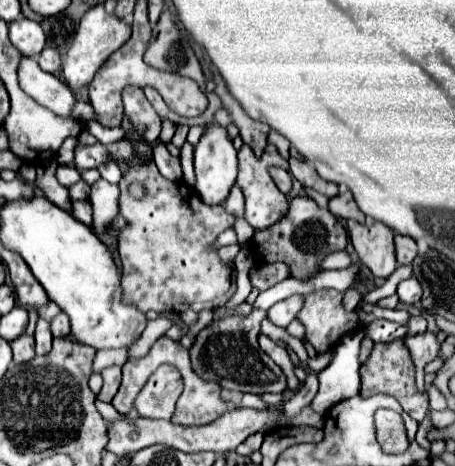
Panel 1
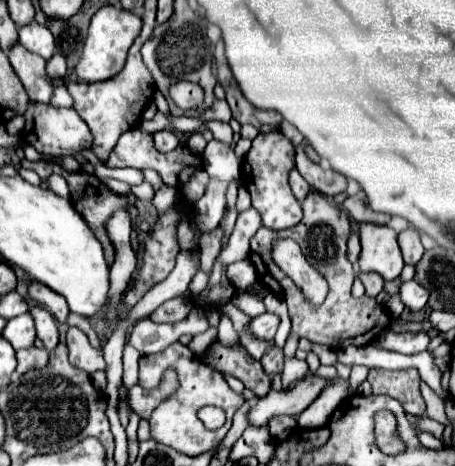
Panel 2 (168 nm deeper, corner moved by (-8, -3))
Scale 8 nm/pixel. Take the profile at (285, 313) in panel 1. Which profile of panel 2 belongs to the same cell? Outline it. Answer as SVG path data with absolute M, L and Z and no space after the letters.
M270 312L260 314L260 316L252 318L252 322L250 322L250 330L258 338L264 338L264 340L272 340L276 330L278 330L278 326L280 326L280 318L276 314L270 314Z

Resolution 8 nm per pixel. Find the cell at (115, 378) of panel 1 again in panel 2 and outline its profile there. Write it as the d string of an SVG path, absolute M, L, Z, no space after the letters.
M68 328L68 348L70 348L70 362L78 366L80 370L86 370L88 374L96 370L106 370L104 350L92 348L88 342L88 336L80 328Z

